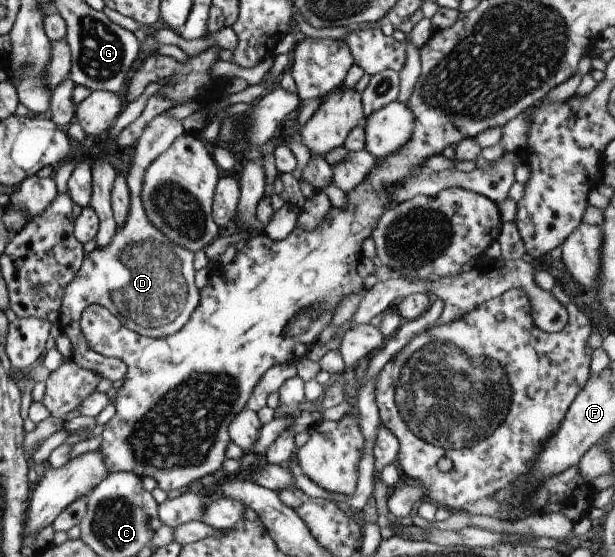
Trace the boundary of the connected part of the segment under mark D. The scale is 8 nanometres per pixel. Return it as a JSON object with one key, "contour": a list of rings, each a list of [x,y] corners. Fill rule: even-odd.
{"contour":[[[165,112],[156,115],[146,125],[142,137],[135,144],[134,158],[129,163],[126,176],[130,190],[130,211],[126,223],[117,227],[112,241],[104,249],[96,247],[85,255],[80,271],[70,280],[63,295],[57,324],[72,343],[71,361],[108,381],[126,378],[128,367],[122,359],[100,355],[89,347],[80,328],[81,313],[85,308],[100,304],[109,309],[124,327],[138,335],[160,338],[180,331],[198,307],[200,294],[194,283],[196,253],[172,243],[160,229],[156,229],[156,225],[150,223],[140,195],[144,173],[152,160],[164,153],[183,132],[182,120],[174,119]]]}

